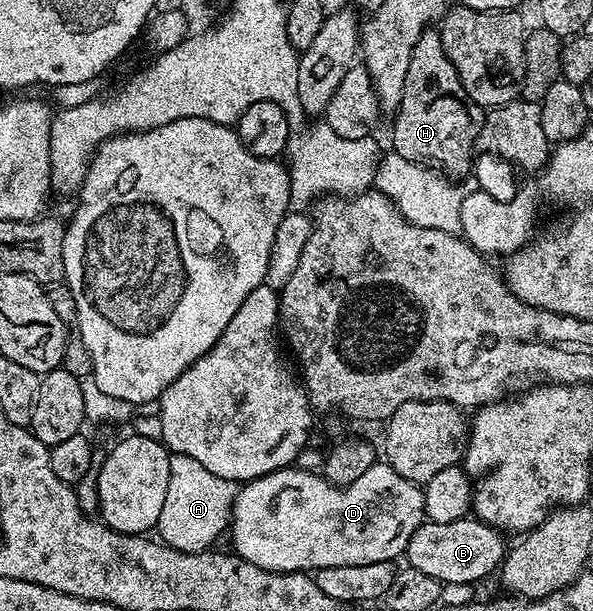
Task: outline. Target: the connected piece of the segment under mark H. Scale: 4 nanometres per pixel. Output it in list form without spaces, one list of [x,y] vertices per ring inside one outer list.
[[[436,27],[426,28],[419,42],[415,42],[415,50],[411,50],[403,98],[392,120],[392,151],[403,154],[407,162],[420,164],[446,178],[470,175],[485,112],[463,90],[463,82],[459,82],[459,74],[443,50],[441,33]]]

